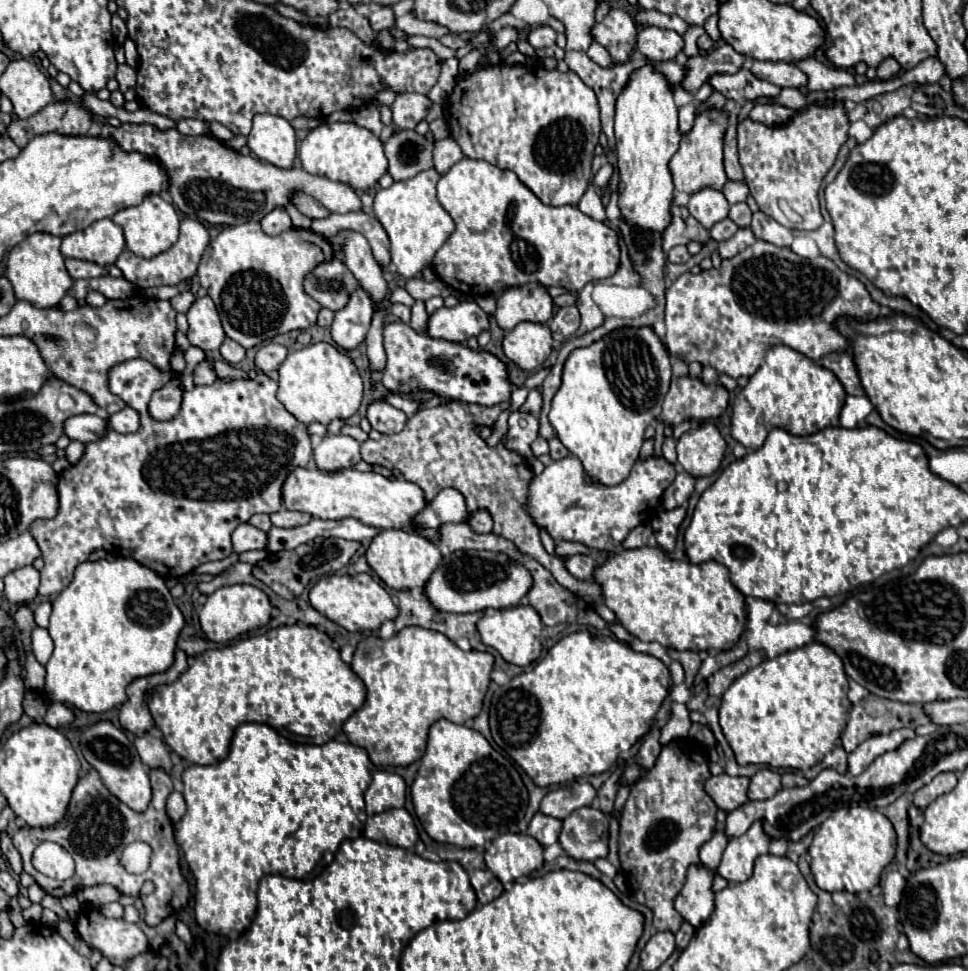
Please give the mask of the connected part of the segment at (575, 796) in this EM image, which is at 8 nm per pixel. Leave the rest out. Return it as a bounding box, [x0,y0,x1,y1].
[540,783,596,821]

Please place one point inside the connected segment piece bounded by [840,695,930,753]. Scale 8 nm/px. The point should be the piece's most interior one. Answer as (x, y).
(873, 715)

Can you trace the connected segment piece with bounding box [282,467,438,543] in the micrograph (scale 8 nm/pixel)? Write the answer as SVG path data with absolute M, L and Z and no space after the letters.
M296 467L296 469L292 469L292 473L286 477L286 481L284 481L284 485L282 485L282 503L284 503L284 507L290 509L290 511L304 511L304 513L310 513L312 517L318 517L318 519L346 519L346 517L356 517L358 521L362 521L362 523L366 523L366 525L372 525L372 527L378 527L378 529L404 529L404 531L416 531L416 533L428 537L430 541L438 543L438 531L436 531L436 529L424 529L424 531L414 529L414 525L412 525L412 517L414 517L418 511L422 511L422 509L426 507L426 501L424 501L424 493L422 493L422 489L420 489L418 485L406 481L406 479L388 481L386 477L382 477L382 475L378 475L378 473L372 473L372 471L370 471L370 473L362 473L362 471L356 471L356 469L340 469L340 471L326 473L326 471L320 471L318 467Z

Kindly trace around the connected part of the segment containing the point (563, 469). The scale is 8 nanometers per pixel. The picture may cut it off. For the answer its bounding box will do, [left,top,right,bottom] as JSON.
[524,455,676,551]

